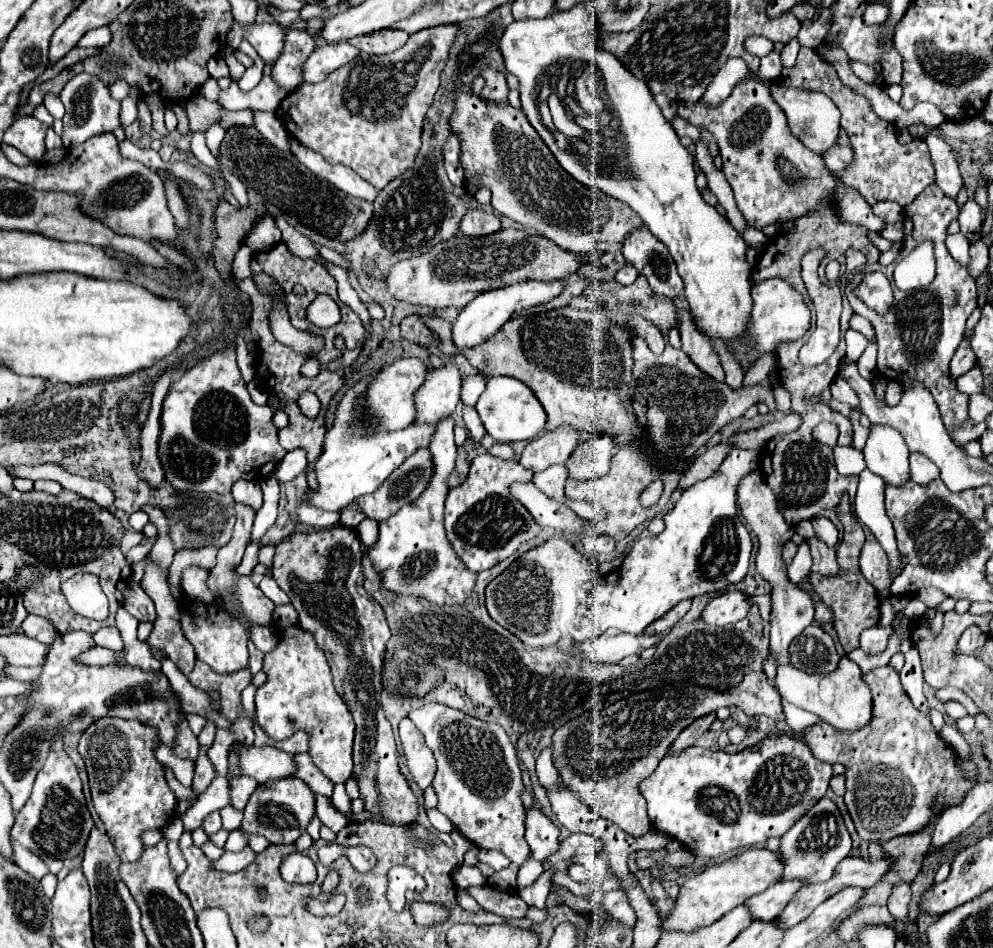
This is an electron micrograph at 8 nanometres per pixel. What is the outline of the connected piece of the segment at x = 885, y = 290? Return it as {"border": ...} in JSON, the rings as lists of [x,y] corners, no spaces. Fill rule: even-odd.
{"border":[[[872,272],[866,274],[860,288],[856,290],[858,298],[872,310],[876,312],[886,312],[892,304],[892,288],[890,282],[884,274],[880,272]]]}

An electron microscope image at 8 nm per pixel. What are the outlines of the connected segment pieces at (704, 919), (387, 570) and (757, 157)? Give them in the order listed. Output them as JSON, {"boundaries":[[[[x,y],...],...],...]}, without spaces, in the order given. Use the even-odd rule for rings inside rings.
{"boundaries":[[[[748,848],[742,854],[730,860],[724,860],[722,864],[710,866],[702,874],[686,880],[686,884],[680,888],[678,900],[668,920],[662,926],[666,930],[688,930],[688,932],[698,926],[708,926],[720,920],[730,910],[734,910],[736,906],[744,904],[748,898],[776,884],[782,876],[782,870],[784,870],[784,862],[780,860],[778,852],[772,852],[766,848]]],[[[444,420],[438,424],[438,430],[432,438],[430,452],[434,474],[426,490],[410,504],[402,506],[394,516],[380,522],[380,532],[376,544],[368,546],[368,556],[374,570],[382,576],[386,590],[402,596],[418,596],[438,606],[460,606],[472,594],[478,580],[476,572],[470,572],[460,560],[456,550],[446,538],[444,530],[444,508],[442,502],[448,494],[448,476],[454,470],[456,462],[456,444],[454,444],[454,420]]],[[[756,76],[742,80],[714,110],[706,110],[700,102],[696,102],[680,104],[678,114],[690,124],[704,126],[714,134],[724,162],[722,172],[734,190],[738,210],[752,228],[762,230],[770,224],[782,224],[786,220],[808,216],[812,208],[822,202],[834,206],[842,224],[864,226],[868,232],[876,232],[884,226],[856,188],[848,188],[848,184],[838,180],[820,156],[804,148],[800,140],[792,136],[786,116],[774,102],[770,88],[764,88]]]]}

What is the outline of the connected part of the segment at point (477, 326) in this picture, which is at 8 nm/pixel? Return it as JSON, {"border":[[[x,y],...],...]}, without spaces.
{"border":[[[568,278],[562,280],[550,280],[550,282],[542,282],[542,280],[524,280],[518,284],[510,284],[504,288],[496,288],[496,290],[488,290],[482,292],[480,296],[476,296],[458,316],[458,320],[452,326],[452,334],[454,334],[454,344],[456,346],[476,346],[482,344],[484,340],[488,340],[514,312],[532,308],[532,306],[540,306],[550,302],[552,298],[560,296],[562,290],[568,286]]]}

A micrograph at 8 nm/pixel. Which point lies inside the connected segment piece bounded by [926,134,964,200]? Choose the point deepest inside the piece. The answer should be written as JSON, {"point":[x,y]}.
{"point":[948,178]}

